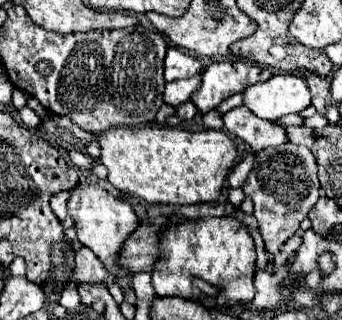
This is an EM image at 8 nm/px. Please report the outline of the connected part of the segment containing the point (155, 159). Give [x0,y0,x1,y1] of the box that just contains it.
[97,126,237,204]

